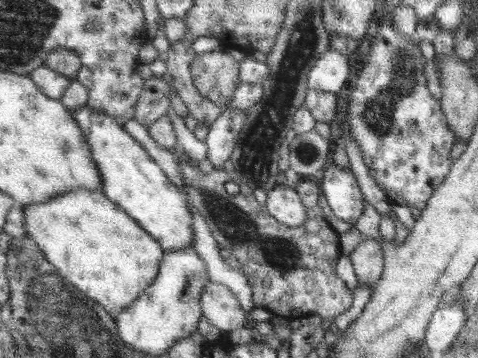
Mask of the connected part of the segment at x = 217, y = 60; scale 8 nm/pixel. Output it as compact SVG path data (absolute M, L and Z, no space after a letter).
M222 50L198 55L193 63L195 85L212 103L225 107L238 90L238 71L242 68L229 53Z

